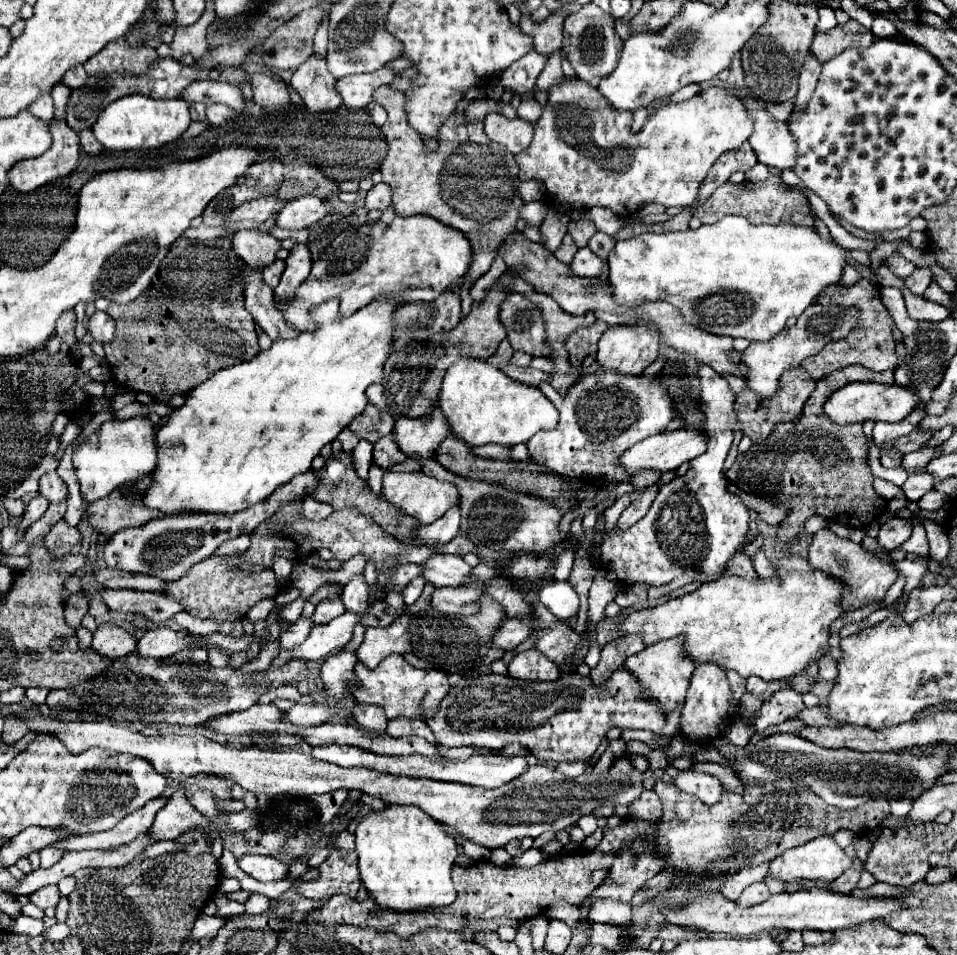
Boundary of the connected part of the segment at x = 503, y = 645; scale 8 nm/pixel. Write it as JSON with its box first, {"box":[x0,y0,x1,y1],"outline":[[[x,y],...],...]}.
{"box":[492,620,530,650],"outline":[[[504,620],[502,626],[492,636],[492,646],[498,650],[514,650],[520,642],[530,636],[530,626],[520,624],[518,620]]]}

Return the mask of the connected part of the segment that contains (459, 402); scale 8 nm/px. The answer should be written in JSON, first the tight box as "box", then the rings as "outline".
{"box":[438,358,558,446],"outline":[[[460,358],[448,368],[438,404],[452,434],[470,446],[482,446],[488,442],[514,446],[526,442],[536,432],[550,430],[558,424],[556,408],[536,386],[516,382],[502,370],[478,358]]]}

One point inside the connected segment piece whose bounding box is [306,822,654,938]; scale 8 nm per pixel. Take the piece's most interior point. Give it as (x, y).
(489, 896)

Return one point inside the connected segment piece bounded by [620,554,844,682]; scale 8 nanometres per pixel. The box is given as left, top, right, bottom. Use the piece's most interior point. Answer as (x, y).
(775, 628)

